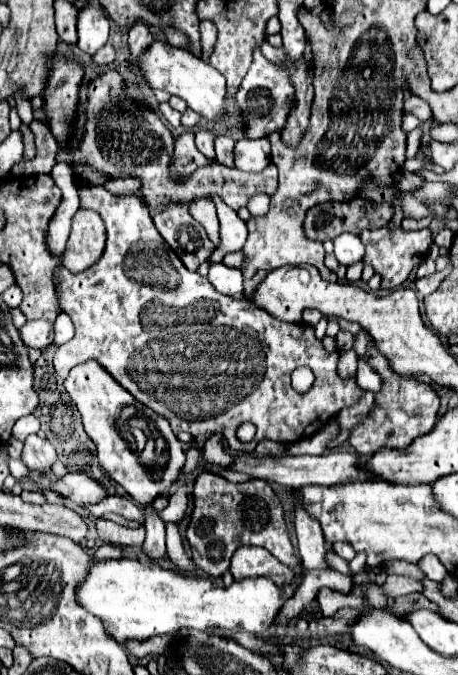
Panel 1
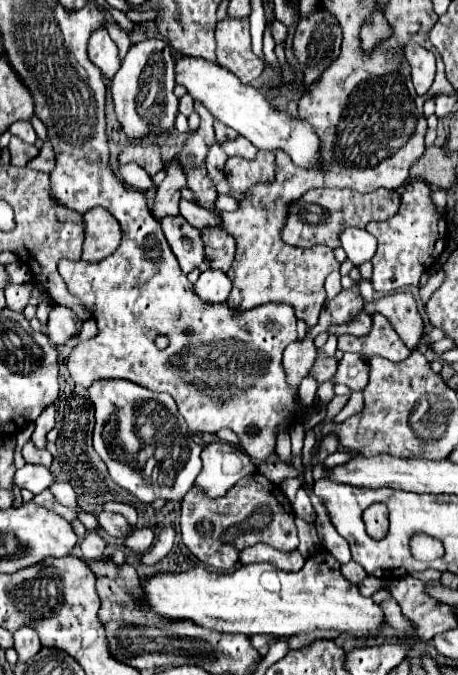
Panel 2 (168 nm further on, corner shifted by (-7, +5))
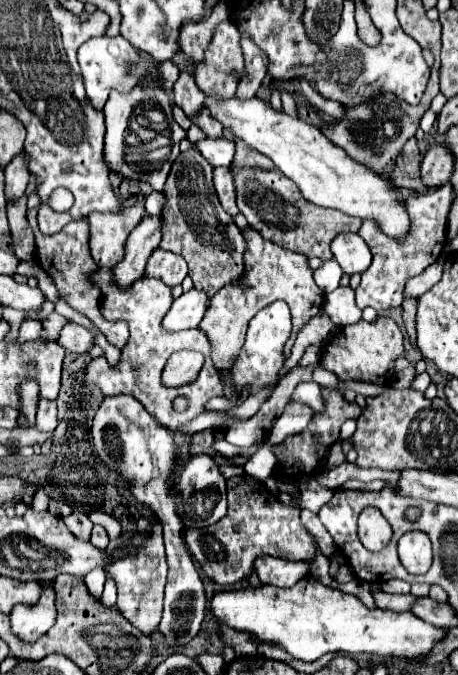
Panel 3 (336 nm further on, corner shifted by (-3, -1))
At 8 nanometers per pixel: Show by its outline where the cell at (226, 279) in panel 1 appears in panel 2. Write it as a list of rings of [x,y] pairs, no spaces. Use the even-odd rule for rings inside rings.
[[[206,270],[200,274],[198,282],[194,284],[196,296],[206,304],[222,304],[232,290],[232,282],[224,272]]]

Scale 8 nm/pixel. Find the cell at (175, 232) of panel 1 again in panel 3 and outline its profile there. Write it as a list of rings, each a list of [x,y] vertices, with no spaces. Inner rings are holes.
[[[156,248],[152,252],[152,256],[148,258],[146,274],[160,278],[168,286],[176,286],[176,284],[182,284],[182,280],[186,278],[188,266],[186,266],[184,258],[180,258],[178,254]]]

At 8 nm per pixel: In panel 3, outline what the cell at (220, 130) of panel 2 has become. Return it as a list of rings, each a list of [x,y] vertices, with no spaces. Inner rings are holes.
[[[202,108],[200,114],[192,116],[192,122],[194,122],[196,126],[200,126],[202,132],[204,132],[208,138],[222,138],[222,136],[224,136],[224,128],[220,126],[218,120],[214,120],[214,118],[210,116],[210,112],[208,112],[206,108]]]

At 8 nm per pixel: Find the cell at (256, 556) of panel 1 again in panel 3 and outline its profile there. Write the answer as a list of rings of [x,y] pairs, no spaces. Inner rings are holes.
[[[272,556],[256,558],[254,566],[256,566],[260,582],[280,586],[280,588],[294,586],[300,578],[304,578],[308,574],[306,562],[288,562],[288,560],[272,558]]]

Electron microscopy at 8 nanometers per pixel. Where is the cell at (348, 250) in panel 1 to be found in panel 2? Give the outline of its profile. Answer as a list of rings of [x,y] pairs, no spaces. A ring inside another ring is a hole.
[[[346,228],[342,232],[340,240],[342,240],[342,248],[344,248],[348,260],[354,266],[360,266],[360,264],[368,262],[376,252],[376,238],[372,238],[370,232],[366,232],[366,230]]]

